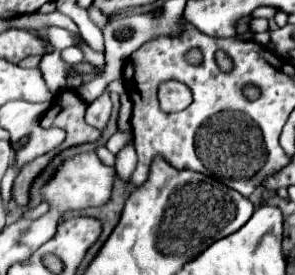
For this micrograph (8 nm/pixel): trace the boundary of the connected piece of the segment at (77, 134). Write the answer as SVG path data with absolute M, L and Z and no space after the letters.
M65 90L53 98L53 104L51 104L49 112L45 112L41 126L43 128L57 126L67 132L63 150L69 146L75 146L75 144L95 142L101 132L83 120L85 108L87 108L87 104L75 92Z

